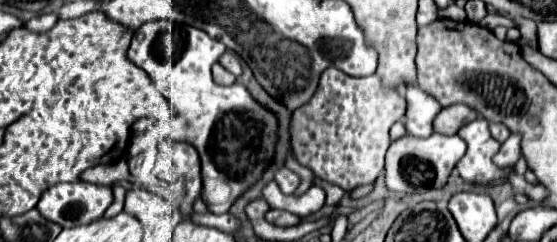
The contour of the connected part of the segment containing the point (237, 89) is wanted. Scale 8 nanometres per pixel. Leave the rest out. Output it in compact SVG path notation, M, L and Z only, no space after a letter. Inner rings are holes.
M152 20L142 24L128 48L128 60L142 68L152 84L172 102L178 110L170 122L154 122L144 134L136 134L130 140L130 156L156 146L160 140L176 138L190 142L202 162L202 200L214 214L224 214L230 206L252 186L256 186L272 164L276 154L280 120L262 106L246 86L218 86L212 80L212 64L220 60L226 46L220 40L210 38L204 30L188 24L176 24L170 20ZM172 126L172 130L170 130Z

